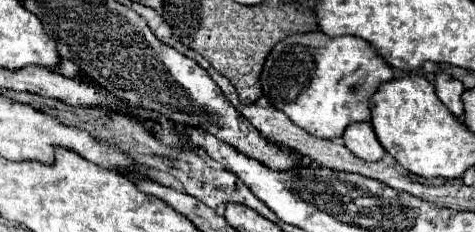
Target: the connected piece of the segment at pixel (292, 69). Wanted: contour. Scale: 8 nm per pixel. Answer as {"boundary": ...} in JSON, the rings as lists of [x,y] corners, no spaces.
{"boundary":[[[324,32],[294,34],[284,38],[268,54],[260,84],[270,104],[282,110],[296,126],[318,138],[340,138],[352,122],[370,120],[370,98],[378,86],[394,78],[394,68],[374,50],[374,46],[358,36],[328,36]]]}

